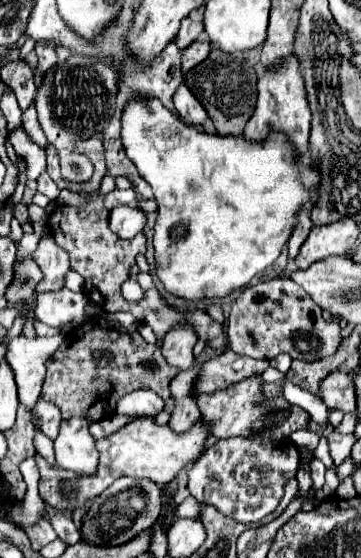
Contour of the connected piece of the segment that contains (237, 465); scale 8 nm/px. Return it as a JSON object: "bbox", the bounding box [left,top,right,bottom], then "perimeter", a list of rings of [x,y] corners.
{"bbox":[187,438,299,522],"perimeter":[[[225,438],[209,446],[209,450],[189,468],[187,488],[201,504],[215,506],[237,522],[259,522],[263,516],[275,512],[283,498],[285,484],[297,474],[299,462],[299,450],[289,440]]]}

